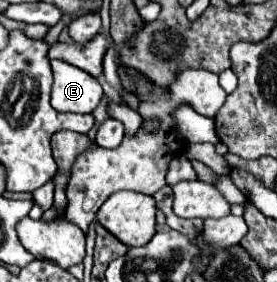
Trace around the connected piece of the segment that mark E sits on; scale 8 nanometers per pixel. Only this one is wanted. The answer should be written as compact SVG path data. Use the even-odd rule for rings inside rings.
M51 61L51 105L59 113L93 113L103 99L103 89L89 73L61 61Z

